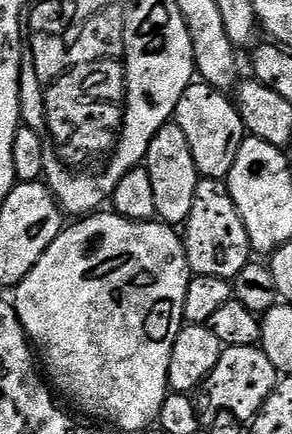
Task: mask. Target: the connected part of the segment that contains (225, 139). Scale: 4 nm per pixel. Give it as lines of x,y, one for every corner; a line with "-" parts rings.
203,80
193,81
186,88
182,100
178,100
174,122
182,128
182,132
186,132
196,171
206,178
227,179
230,168
234,168
238,148
246,137
244,122
240,119
235,101
225,91
215,90

